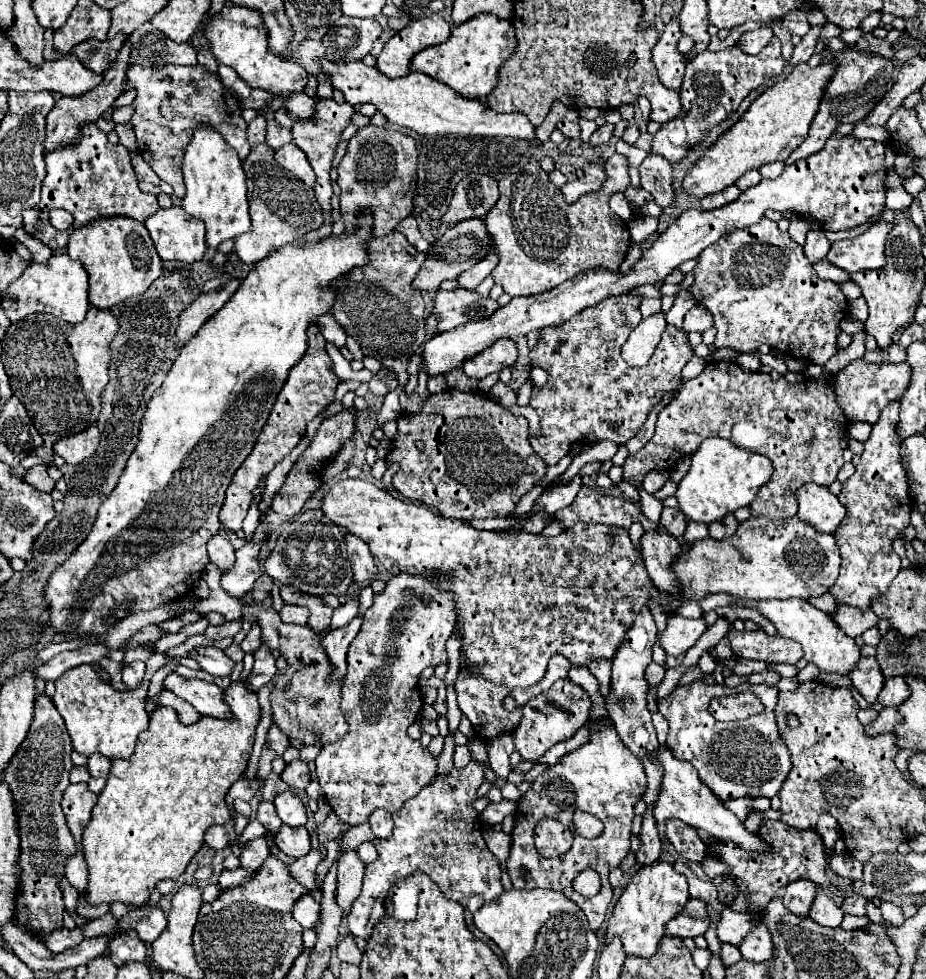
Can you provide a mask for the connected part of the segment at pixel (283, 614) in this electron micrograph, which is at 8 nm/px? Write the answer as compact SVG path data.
M284 604L280 610L280 618L284 622L294 622L294 624L306 624L308 622L308 610L302 606L292 606Z

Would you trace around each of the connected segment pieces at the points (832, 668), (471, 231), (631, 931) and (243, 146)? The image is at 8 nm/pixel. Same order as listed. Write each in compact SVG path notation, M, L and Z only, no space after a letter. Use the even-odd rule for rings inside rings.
M714 594L714 596L706 596L700 600L702 614L712 612L712 610L722 608L722 606L744 606L744 608L758 610L766 620L770 620L776 626L776 630L782 638L796 640L804 650L804 658L808 662L816 664L820 672L848 674L850 670L854 670L854 666L860 658L860 648L856 646L854 638L840 632L828 614L810 606L806 600L798 600L798 598L788 598L788 600L734 600L734 596L726 596L726 594Z
M470 218L470 220L458 222L442 238L438 238L434 242L434 246L432 246L434 254L426 256L426 262L422 264L422 270L418 272L418 276L414 280L414 288L418 288L418 290L434 290L444 280L458 278L464 270L472 268L478 260L482 260L482 256L490 254L490 248L492 248L492 238L490 238L482 218Z
M658 860L650 866L642 866L632 874L626 888L622 890L622 896L618 898L614 912L608 920L606 936L608 938L620 936L628 956L650 958L654 956L664 936L664 926L684 908L688 898L690 894L688 894L686 876L678 874L670 862Z
M200 64L198 66L164 66L160 70L144 68L144 66L130 66L128 84L130 88L138 90L138 96L134 100L136 112L132 116L132 124L134 124L134 132L138 140L138 152L144 156L146 164L160 176L160 180L168 182L174 188L174 194L178 198L184 196L184 182L182 182L184 150L196 128L208 126L216 130L218 134L222 134L222 138L238 152L240 160L246 160L246 156L250 154L250 144L246 142L246 122L240 116L242 108L238 100L222 86L216 74L208 74Z

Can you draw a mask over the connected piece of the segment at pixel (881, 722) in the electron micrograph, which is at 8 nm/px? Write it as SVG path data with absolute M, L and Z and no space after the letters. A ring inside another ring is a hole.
M884 708L878 714L878 718L864 728L864 732L868 736L876 736L876 734L884 734L884 732L894 732L894 726L900 722L900 718L902 716L894 708Z

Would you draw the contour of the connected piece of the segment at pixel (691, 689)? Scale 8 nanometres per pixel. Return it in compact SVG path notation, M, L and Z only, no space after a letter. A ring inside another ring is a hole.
M692 682L688 686L678 686L668 698L658 702L660 714L668 720L668 744L674 752L674 758L690 762L696 770L700 780L720 798L720 800L734 800L734 798L774 798L782 782L786 780L792 762L786 744L780 740L778 724L774 720L774 708L778 702L778 688L766 684L740 684L736 688L720 686L720 684L706 684L706 682ZM738 692L754 692L760 696L762 704L766 706L760 716L738 720L738 722L718 722L708 712L708 700L714 696L724 694L738 694Z

